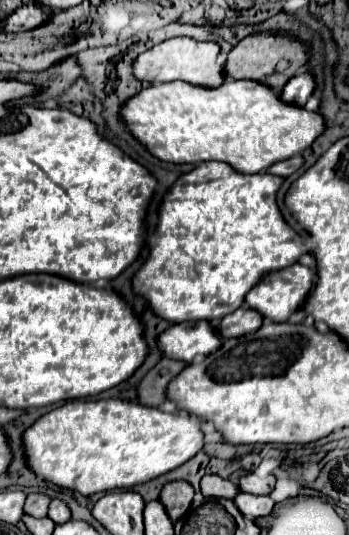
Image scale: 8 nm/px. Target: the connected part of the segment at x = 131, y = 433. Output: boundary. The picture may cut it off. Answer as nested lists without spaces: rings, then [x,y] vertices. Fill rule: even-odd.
[[[100,399],[100,401],[68,401],[62,407],[42,415],[24,433],[26,457],[32,471],[46,481],[60,487],[76,489],[82,495],[92,495],[110,489],[130,489],[140,483],[148,483],[196,457],[204,449],[204,433],[198,417],[178,411],[164,413],[158,407],[148,407],[138,401]]]

